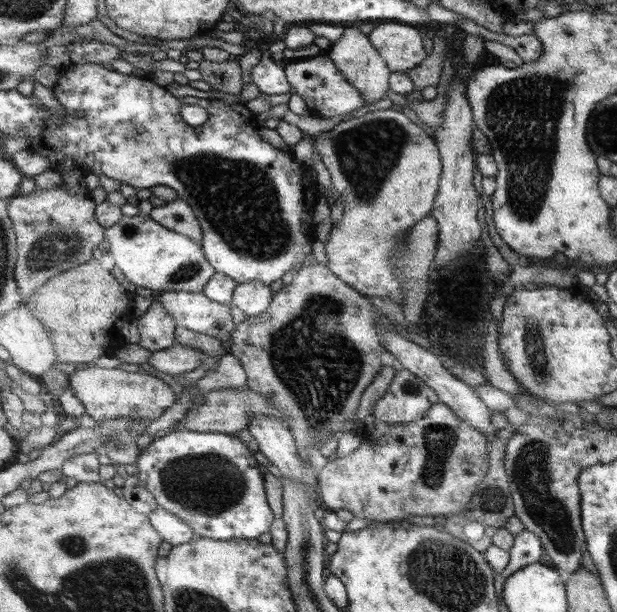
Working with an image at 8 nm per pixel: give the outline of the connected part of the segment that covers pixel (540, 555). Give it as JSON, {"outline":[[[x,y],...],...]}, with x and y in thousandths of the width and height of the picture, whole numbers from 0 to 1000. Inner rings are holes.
{"outline":[[[854,863],[835,876],[833,894],[827,904],[828,915],[810,936],[801,935],[801,958],[804,958],[804,974],[814,974],[817,949],[846,928],[859,922],[880,920],[885,917],[883,895],[878,881]]]}

